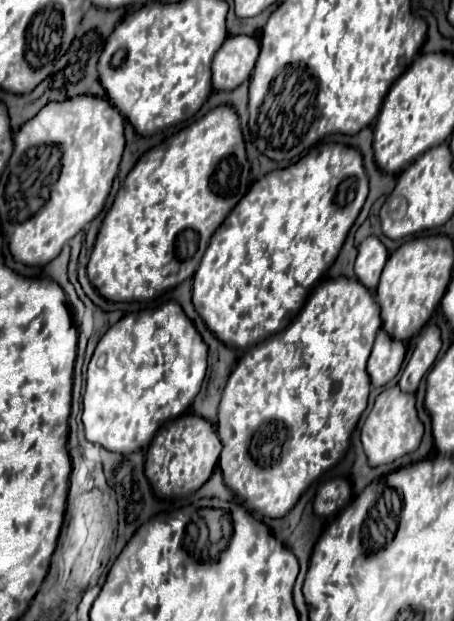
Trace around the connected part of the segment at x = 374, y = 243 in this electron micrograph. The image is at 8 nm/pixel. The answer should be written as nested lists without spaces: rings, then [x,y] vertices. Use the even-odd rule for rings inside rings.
[[[374,235],[366,237],[358,245],[358,257],[356,257],[356,267],[354,267],[358,281],[374,291],[386,259],[388,259],[388,249],[384,247],[384,243]]]

